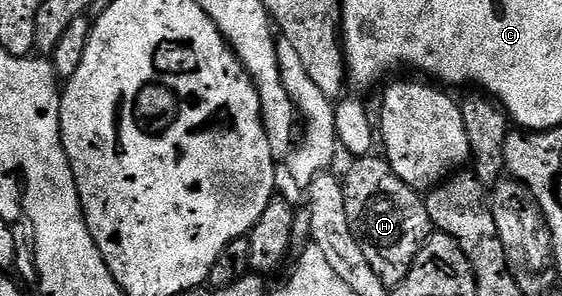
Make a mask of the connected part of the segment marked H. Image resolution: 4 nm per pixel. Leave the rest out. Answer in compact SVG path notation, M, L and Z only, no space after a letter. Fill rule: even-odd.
M380 154L362 155L352 162L349 172L343 175L343 195L351 233L361 243L371 269L377 271L381 279L403 280L431 234L424 198L408 187L391 169L388 159Z

